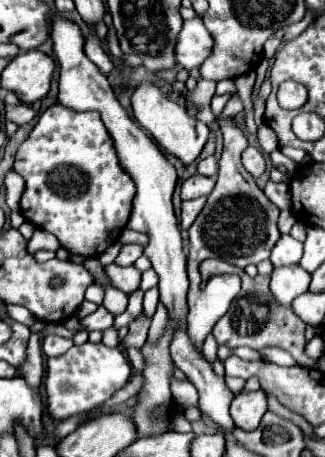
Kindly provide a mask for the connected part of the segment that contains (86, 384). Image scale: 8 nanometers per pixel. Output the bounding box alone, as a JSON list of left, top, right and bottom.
[46,343,132,419]

